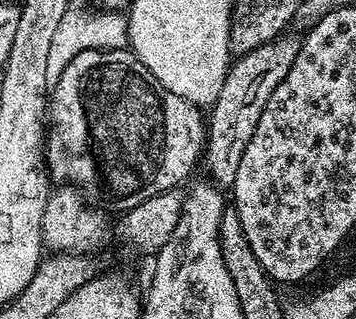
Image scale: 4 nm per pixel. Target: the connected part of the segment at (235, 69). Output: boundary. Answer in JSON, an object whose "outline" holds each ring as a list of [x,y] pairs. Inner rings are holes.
{"outline":[[[280,35],[274,41],[265,43],[253,51],[242,54],[227,70],[221,95],[217,95],[214,105],[209,109],[209,124],[205,129],[205,165],[211,168],[210,180],[220,190],[232,188],[237,179],[237,167],[241,167],[241,155],[257,131],[257,122],[261,120],[261,111],[269,103],[269,95],[277,91],[277,83],[289,75],[293,63],[299,54],[300,38]]]}

